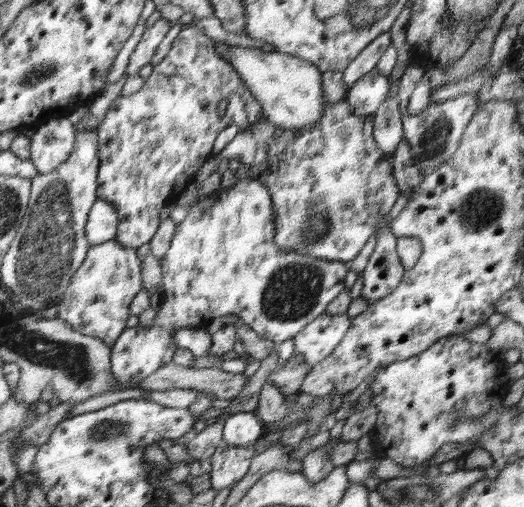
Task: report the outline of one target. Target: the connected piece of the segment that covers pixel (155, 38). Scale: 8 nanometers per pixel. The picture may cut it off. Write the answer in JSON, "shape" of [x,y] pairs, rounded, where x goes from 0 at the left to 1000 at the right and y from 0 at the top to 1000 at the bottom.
{"shape":[[[311,34],[298,41],[292,51],[279,55],[271,65],[271,77],[260,97],[252,101],[244,130],[240,132],[239,150],[252,152],[265,144],[267,134],[286,126],[286,118],[298,107],[305,85],[313,79],[317,65],[324,61],[326,43],[317,41]]]}

